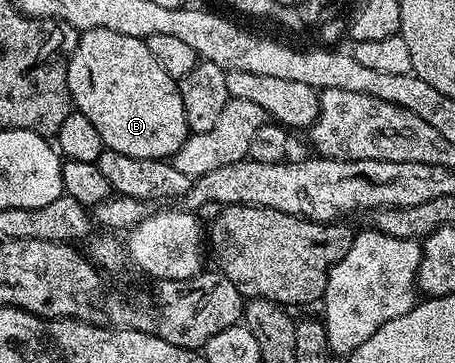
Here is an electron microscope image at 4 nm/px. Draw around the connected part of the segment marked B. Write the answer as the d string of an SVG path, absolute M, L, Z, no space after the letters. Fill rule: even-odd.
M112 29L81 32L76 49L68 61L68 89L73 110L92 121L96 133L100 133L103 148L124 153L124 157L169 160L182 148L187 135L191 134L184 117L184 101L180 97L178 80L164 73L144 39L124 37L124 33L112 33Z

